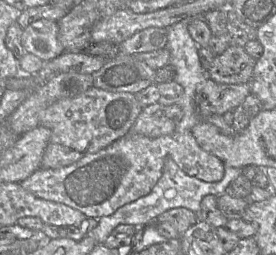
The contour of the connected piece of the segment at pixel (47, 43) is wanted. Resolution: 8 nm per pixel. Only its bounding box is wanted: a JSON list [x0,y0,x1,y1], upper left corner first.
[21,18,64,62]

